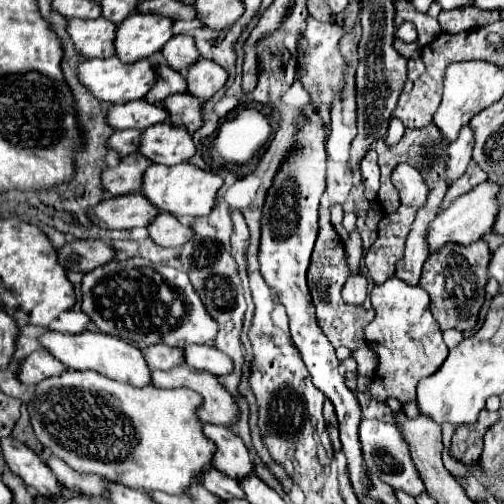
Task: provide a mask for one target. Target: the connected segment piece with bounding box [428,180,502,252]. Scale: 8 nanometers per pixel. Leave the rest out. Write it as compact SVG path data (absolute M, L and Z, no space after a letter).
M486 180L486 182L478 184L476 188L472 188L470 192L462 194L460 198L456 198L444 212L440 212L436 216L436 220L428 228L430 252L438 250L446 242L460 242L460 244L474 242L476 238L482 238L488 230L492 230L492 226L496 222L496 212L500 208L500 202L498 202L500 190L502 190L502 184Z

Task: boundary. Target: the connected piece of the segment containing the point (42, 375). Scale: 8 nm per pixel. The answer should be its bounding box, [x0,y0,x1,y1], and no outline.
[20,350,66,386]

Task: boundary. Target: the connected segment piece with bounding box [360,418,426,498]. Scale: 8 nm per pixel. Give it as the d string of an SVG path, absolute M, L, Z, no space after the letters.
M362 418L360 422L360 444L364 450L364 462L368 466L368 470L378 476L382 482L390 484L394 490L402 490L414 498L418 498L422 492L426 492L426 486L412 462L410 456L410 446L408 442L402 438L400 430L388 422L380 422L380 420L368 420Z

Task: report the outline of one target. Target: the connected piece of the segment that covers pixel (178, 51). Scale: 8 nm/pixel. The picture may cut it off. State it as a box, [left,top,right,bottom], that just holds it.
[162,36,200,72]

